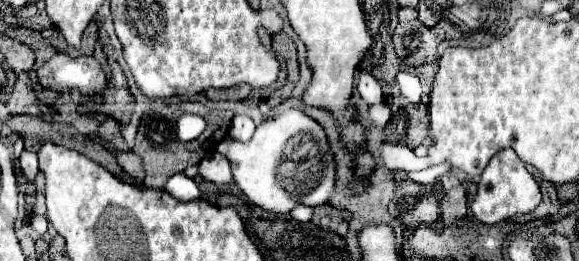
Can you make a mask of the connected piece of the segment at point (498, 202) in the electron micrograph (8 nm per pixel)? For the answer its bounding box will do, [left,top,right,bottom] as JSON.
[470,149,542,225]

